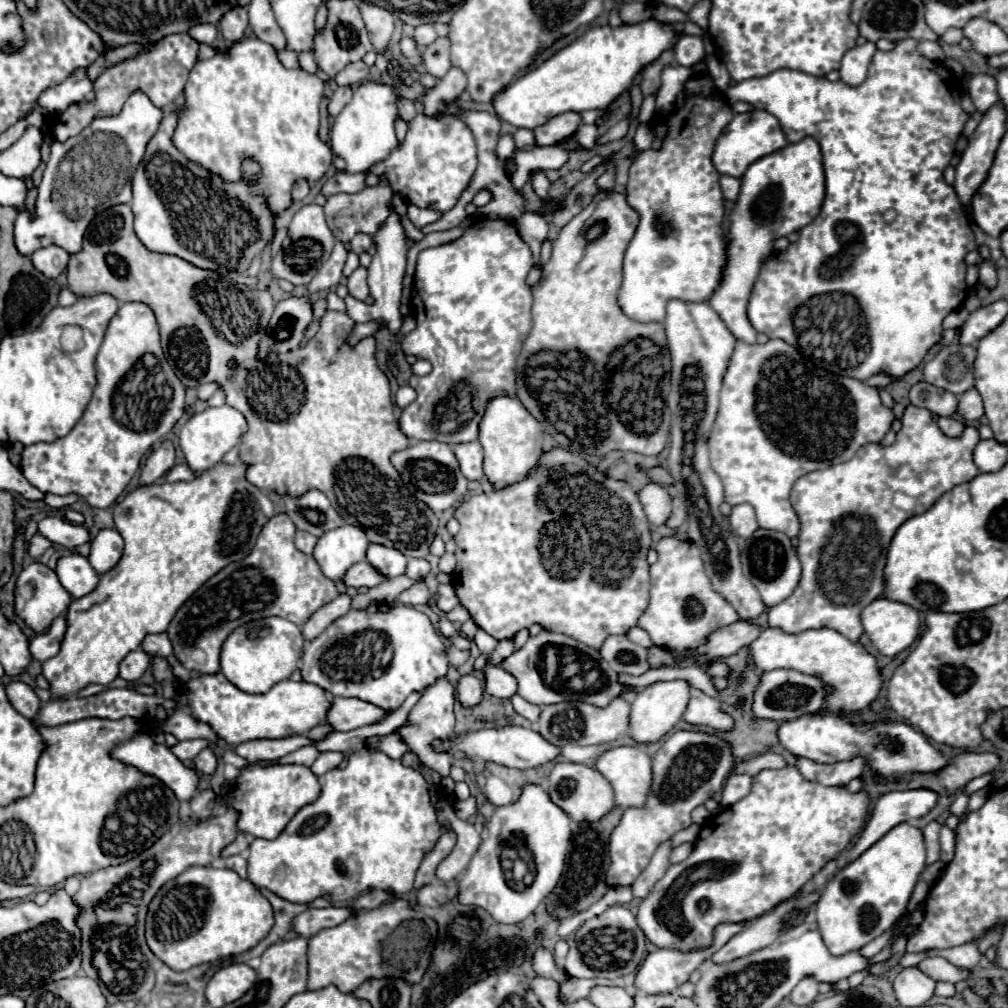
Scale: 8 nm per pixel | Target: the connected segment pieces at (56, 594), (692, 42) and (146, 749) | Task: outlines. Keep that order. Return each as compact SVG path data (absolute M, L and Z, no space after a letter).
M32 563L28 565L16 581L14 589L14 613L34 631L34 633L48 633L48 625L58 615L64 615L68 605L72 603L72 595L58 583L58 577L52 569L48 569L42 563Z
M684 35L680 37L680 41L674 47L674 59L678 65L684 67L692 67L696 63L700 63L704 59L704 43L702 37L692 37L692 35Z
M140 733L140 735L136 735L136 737L130 737L128 741L118 743L110 753L112 753L112 757L116 757L118 761L122 761L124 765L132 765L132 767L140 769L140 773L148 773L150 777L156 777L156 779L164 781L164 785L168 785L168 787L176 793L176 797L178 797L180 801L190 801L190 799L194 797L194 793L196 793L200 775L198 775L194 769L186 767L166 745L154 743L154 741L150 739L150 735L146 735L146 733Z

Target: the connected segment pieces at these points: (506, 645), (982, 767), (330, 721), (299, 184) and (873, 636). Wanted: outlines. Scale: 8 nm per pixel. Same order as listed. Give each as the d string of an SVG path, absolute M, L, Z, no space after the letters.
M523 629L519 632L519 639L514 638L500 641L495 650L490 655L492 664L499 667L500 663L514 652L515 646L521 646L521 644L523 646L528 638L529 630Z
M960 753L954 757L940 773L924 775L916 773L908 787L910 789L932 789L938 795L954 795L968 781L982 777L994 771L1000 765L1000 757L996 753Z
M330 697L330 709L322 723L330 725L332 731L352 731L364 725L378 723L388 713L372 703L352 699L352 697Z
M300 179L300 181L296 181L296 183L292 185L292 199L294 199L294 201L304 199L308 193L310 193L310 185L308 185L308 181Z
M878 597L862 611L862 627L880 655L894 657L920 633L920 615L910 605Z

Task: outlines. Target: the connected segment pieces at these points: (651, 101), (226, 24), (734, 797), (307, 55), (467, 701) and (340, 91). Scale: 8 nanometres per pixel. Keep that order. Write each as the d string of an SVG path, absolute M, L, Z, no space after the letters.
M656 93L648 95L644 98L640 107L640 113L637 117L640 123L648 123L648 119L651 119L656 111Z
M234 7L220 21L220 31L224 39L230 43L240 41L244 37L246 27L248 27L248 11L244 7Z
M730 775L726 779L720 805L728 807L728 805L740 801L742 797L746 797L750 793L750 785L752 785L752 777L750 775Z
M310 51L298 53L298 63L300 63L300 69L304 69L306 73L312 73L312 75L318 73L318 63Z
M464 675L458 681L458 699L464 709L472 709L482 703L484 693L484 679L476 675Z
M338 87L338 89L334 91L334 95L332 95L332 99L330 99L328 113L330 113L332 117L336 117L350 99L352 99L352 87Z

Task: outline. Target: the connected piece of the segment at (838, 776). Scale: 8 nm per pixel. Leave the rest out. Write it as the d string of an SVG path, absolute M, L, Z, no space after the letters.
M798 757L796 767L808 781L816 781L818 785L824 785L824 787L846 787L852 779L860 779L864 771L864 761L854 759L854 761L832 763L832 765L820 765Z

